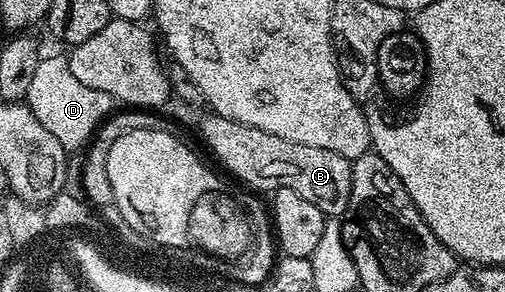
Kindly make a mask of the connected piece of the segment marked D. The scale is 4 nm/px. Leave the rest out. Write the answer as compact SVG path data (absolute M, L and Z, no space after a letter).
M45 56L34 70L34 79L30 83L30 91L26 104L34 111L34 117L66 151L83 150L91 142L102 122L113 112L114 102L106 91L94 91L94 87L86 87L74 79L70 72L67 56Z

